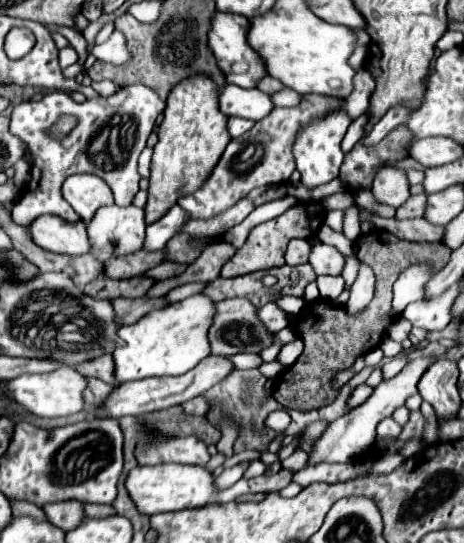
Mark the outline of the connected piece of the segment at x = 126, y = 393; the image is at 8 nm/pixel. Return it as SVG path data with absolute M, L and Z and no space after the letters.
M208 355L194 369L190 369L186 375L178 375L178 377L148 377L144 381L128 381L128 383L124 383L124 385L114 389L114 393L110 395L106 405L98 411L98 415L100 417L120 419L124 415L142 417L142 415L152 413L152 411L168 409L172 405L180 405L182 401L188 401L188 399L192 399L196 395L206 393L210 387L220 383L224 377L228 377L232 371L234 371L234 363L228 357Z

